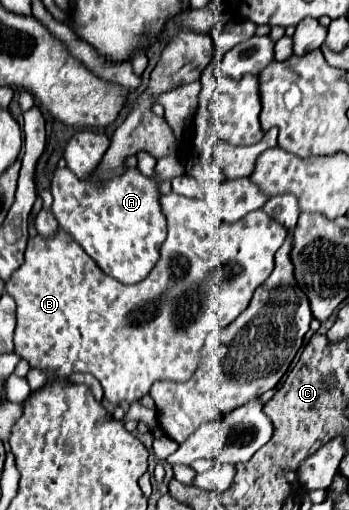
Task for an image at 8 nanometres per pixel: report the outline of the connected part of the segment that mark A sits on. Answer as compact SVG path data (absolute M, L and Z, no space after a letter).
M168 155L158 159L156 167L154 167L154 177L144 175L138 167L124 167L124 171L120 173L120 177L110 177L108 181L98 179L96 171L86 177L86 179L78 179L68 167L64 169L56 169L54 177L52 177L52 213L60 225L62 231L66 231L68 235L72 235L72 239L76 243L80 243L86 253L96 261L96 265L110 277L122 281L122 283L138 283L142 281L152 267L158 261L158 251L160 245L166 239L166 217L160 209L160 183L166 179L174 179L178 175L184 173L184 165L178 161L176 155Z

